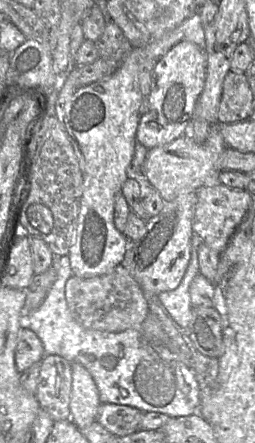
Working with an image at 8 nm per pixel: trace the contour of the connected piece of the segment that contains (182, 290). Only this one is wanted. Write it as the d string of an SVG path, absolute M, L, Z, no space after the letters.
M194 234L192 237L189 264L180 285L172 291L161 292L157 295L168 314L183 331L188 330L191 321L189 289L192 280L199 273L198 248L201 243L203 243L202 239Z

